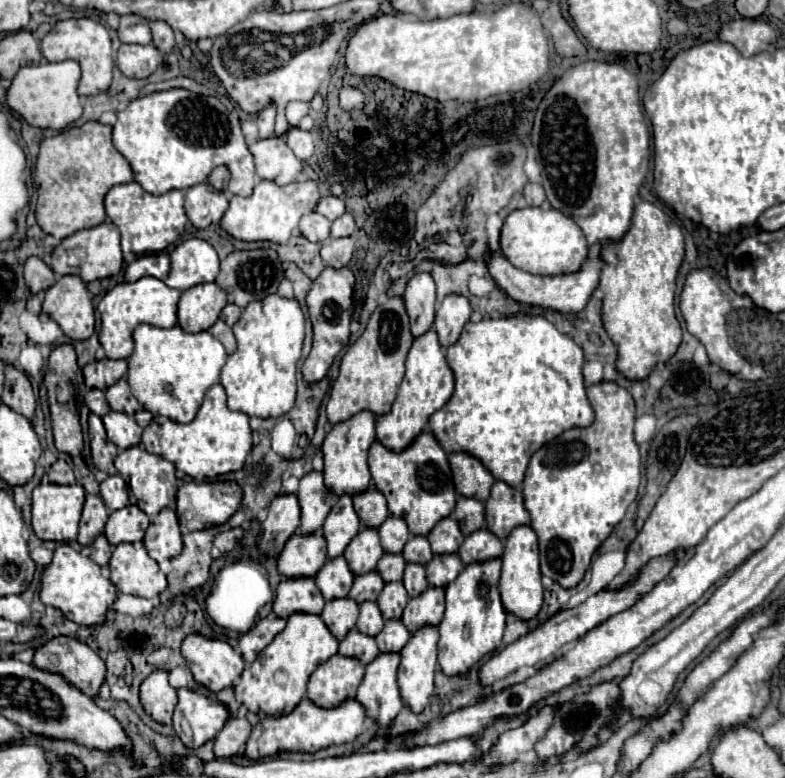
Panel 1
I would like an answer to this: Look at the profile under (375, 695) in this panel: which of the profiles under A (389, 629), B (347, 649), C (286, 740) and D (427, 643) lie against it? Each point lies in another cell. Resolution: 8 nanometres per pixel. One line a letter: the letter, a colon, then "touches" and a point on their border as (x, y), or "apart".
A: touches (389, 651)
B: touches (372, 660)
C: touches (361, 706)
D: touches (397, 681)

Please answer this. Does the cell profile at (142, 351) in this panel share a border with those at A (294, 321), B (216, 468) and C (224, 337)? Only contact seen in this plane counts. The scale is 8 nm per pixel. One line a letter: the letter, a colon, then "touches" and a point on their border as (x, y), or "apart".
A: touches (222, 368)
B: touches (197, 411)
C: touches (219, 342)

